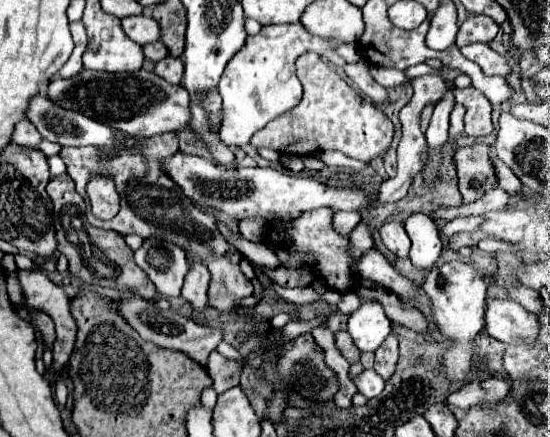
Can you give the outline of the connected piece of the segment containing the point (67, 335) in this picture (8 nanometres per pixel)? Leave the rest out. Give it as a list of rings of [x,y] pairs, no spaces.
[[[18,269],[16,275],[18,275],[20,287],[22,287],[22,295],[24,295],[26,307],[36,309],[40,313],[46,313],[54,321],[54,325],[56,325],[56,341],[54,341],[54,353],[52,353],[54,359],[52,359],[52,365],[48,369],[48,375],[56,377],[60,373],[60,369],[68,363],[70,353],[74,349],[74,341],[76,341],[76,323],[74,323],[74,317],[70,315],[70,299],[66,295],[66,291],[60,285],[52,283],[42,269],[32,269],[32,271]]]

